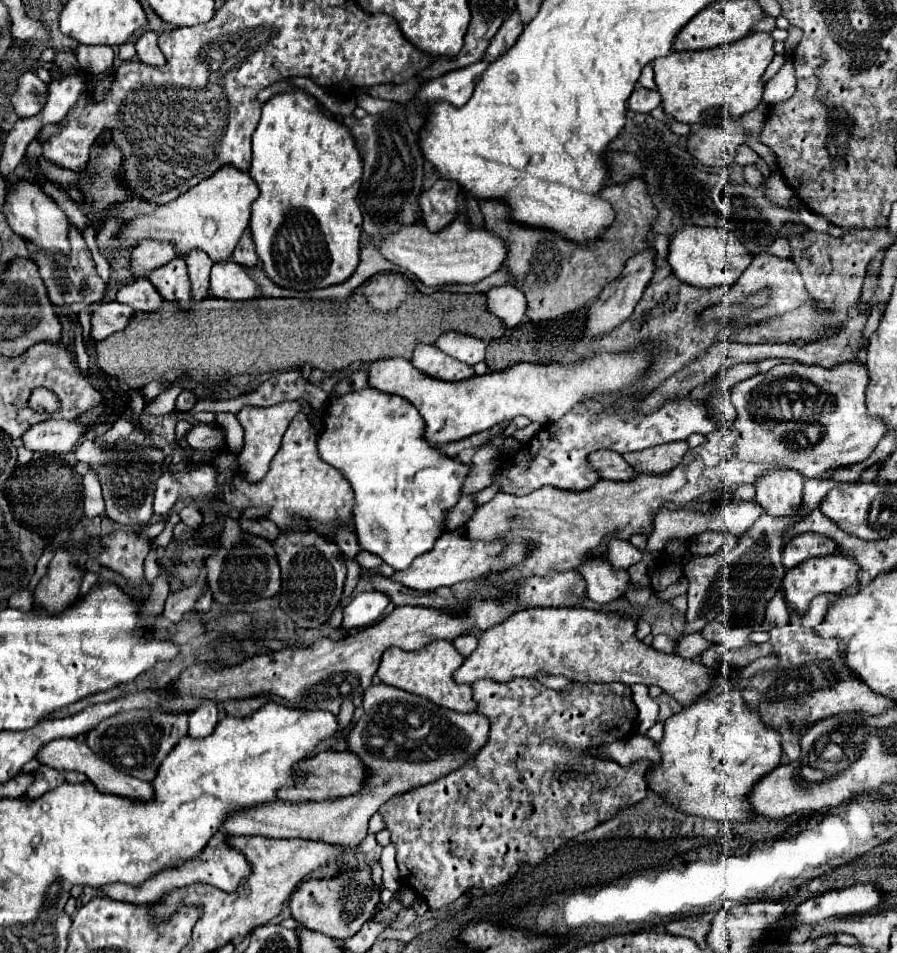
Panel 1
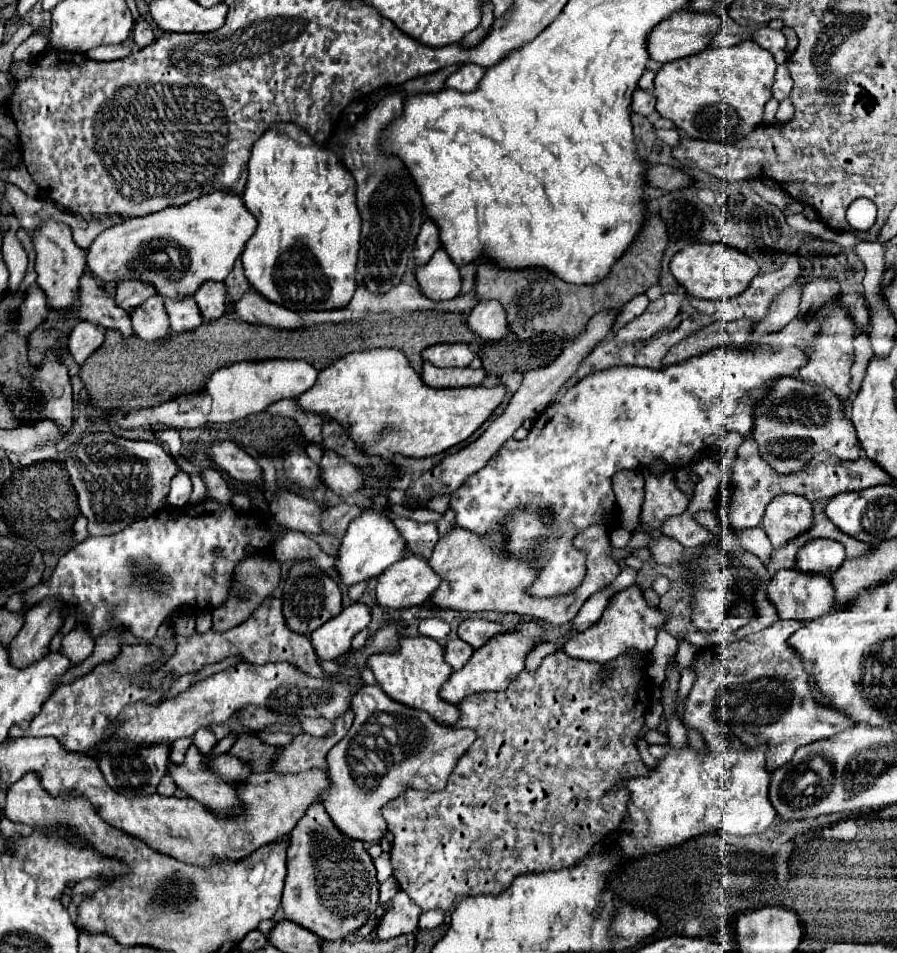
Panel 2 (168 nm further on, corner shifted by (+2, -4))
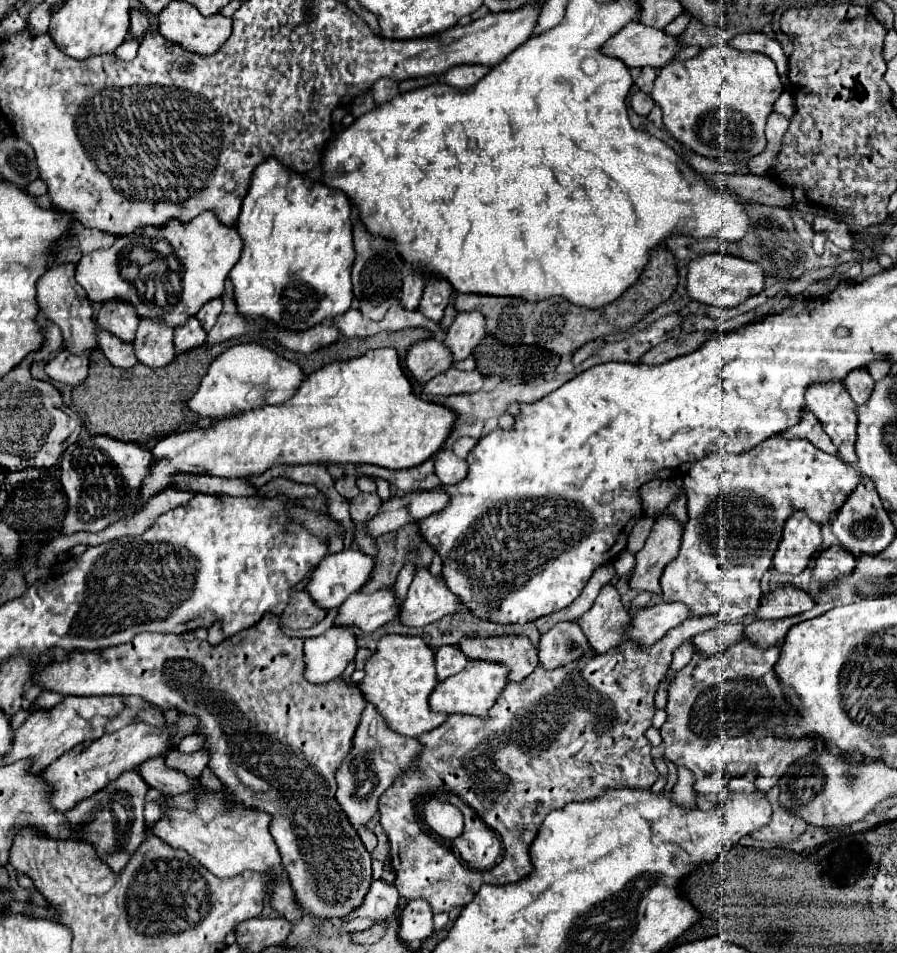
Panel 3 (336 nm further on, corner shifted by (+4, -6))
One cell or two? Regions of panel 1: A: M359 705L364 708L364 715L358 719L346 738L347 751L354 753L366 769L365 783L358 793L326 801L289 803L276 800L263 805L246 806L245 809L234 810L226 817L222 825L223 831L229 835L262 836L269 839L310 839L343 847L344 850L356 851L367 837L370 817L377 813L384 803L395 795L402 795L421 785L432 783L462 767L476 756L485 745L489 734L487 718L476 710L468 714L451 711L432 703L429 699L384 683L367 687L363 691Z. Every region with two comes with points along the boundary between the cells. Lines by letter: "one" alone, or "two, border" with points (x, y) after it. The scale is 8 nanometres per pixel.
A: one

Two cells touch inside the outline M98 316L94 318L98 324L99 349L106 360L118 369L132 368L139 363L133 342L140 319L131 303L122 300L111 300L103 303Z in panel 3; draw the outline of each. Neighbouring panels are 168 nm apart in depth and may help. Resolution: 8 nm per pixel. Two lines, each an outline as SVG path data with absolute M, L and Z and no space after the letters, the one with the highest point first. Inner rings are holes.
M111 300L103 303L99 312L94 318L99 330L110 332L124 343L133 344L140 319L131 303Z
M99 330L97 333L99 349L106 356L106 360L118 369L132 368L139 363L133 344L124 343L110 332Z

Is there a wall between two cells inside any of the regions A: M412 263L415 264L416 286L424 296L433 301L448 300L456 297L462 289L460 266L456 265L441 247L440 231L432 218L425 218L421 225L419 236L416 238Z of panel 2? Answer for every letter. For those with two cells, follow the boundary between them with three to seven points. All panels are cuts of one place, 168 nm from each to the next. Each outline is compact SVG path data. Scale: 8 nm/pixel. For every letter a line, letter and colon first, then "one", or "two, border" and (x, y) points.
A: two, border (440, 248), (426, 262), (415, 266)

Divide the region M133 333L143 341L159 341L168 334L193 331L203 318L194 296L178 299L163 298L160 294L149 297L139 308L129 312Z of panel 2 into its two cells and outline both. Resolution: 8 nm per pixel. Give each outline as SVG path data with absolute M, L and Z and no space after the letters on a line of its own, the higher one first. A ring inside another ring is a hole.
M160 294L149 297L139 308L129 312L133 333L143 341L164 340L171 334L169 317Z
M181 296L178 299L165 297L163 305L173 333L193 331L203 322L200 308L194 300L194 296Z

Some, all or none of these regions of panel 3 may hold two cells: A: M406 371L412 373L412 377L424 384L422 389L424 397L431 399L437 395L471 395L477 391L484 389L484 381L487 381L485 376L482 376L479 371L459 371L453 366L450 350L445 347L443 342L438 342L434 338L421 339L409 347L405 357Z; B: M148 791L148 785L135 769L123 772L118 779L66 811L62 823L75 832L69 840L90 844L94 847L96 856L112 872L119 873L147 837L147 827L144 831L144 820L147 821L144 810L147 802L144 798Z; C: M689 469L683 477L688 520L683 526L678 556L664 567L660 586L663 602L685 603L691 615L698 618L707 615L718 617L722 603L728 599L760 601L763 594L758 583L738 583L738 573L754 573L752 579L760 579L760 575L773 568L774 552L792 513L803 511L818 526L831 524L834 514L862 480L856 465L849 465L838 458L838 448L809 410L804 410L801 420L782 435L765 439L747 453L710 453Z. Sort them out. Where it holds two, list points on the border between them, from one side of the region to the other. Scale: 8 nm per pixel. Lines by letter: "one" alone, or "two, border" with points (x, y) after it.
A: two, border (453, 366), (436, 374), (425, 384)
B: one
C: two, border (782, 435), (806, 438), (820, 450), (837, 456)

